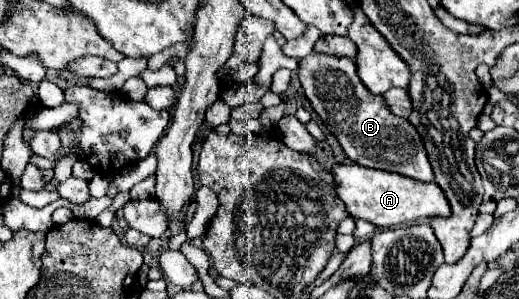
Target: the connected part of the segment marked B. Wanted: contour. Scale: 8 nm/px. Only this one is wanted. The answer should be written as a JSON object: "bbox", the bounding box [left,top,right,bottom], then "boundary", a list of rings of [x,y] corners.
{"bbox":[298,51,434,181],"boundary":[[[312,51],[308,57],[298,61],[298,79],[312,109],[338,139],[344,155],[352,163],[400,173],[418,181],[434,181],[418,131],[408,123],[408,119],[392,115],[380,95],[368,93],[356,75],[356,63],[352,59]]]}

